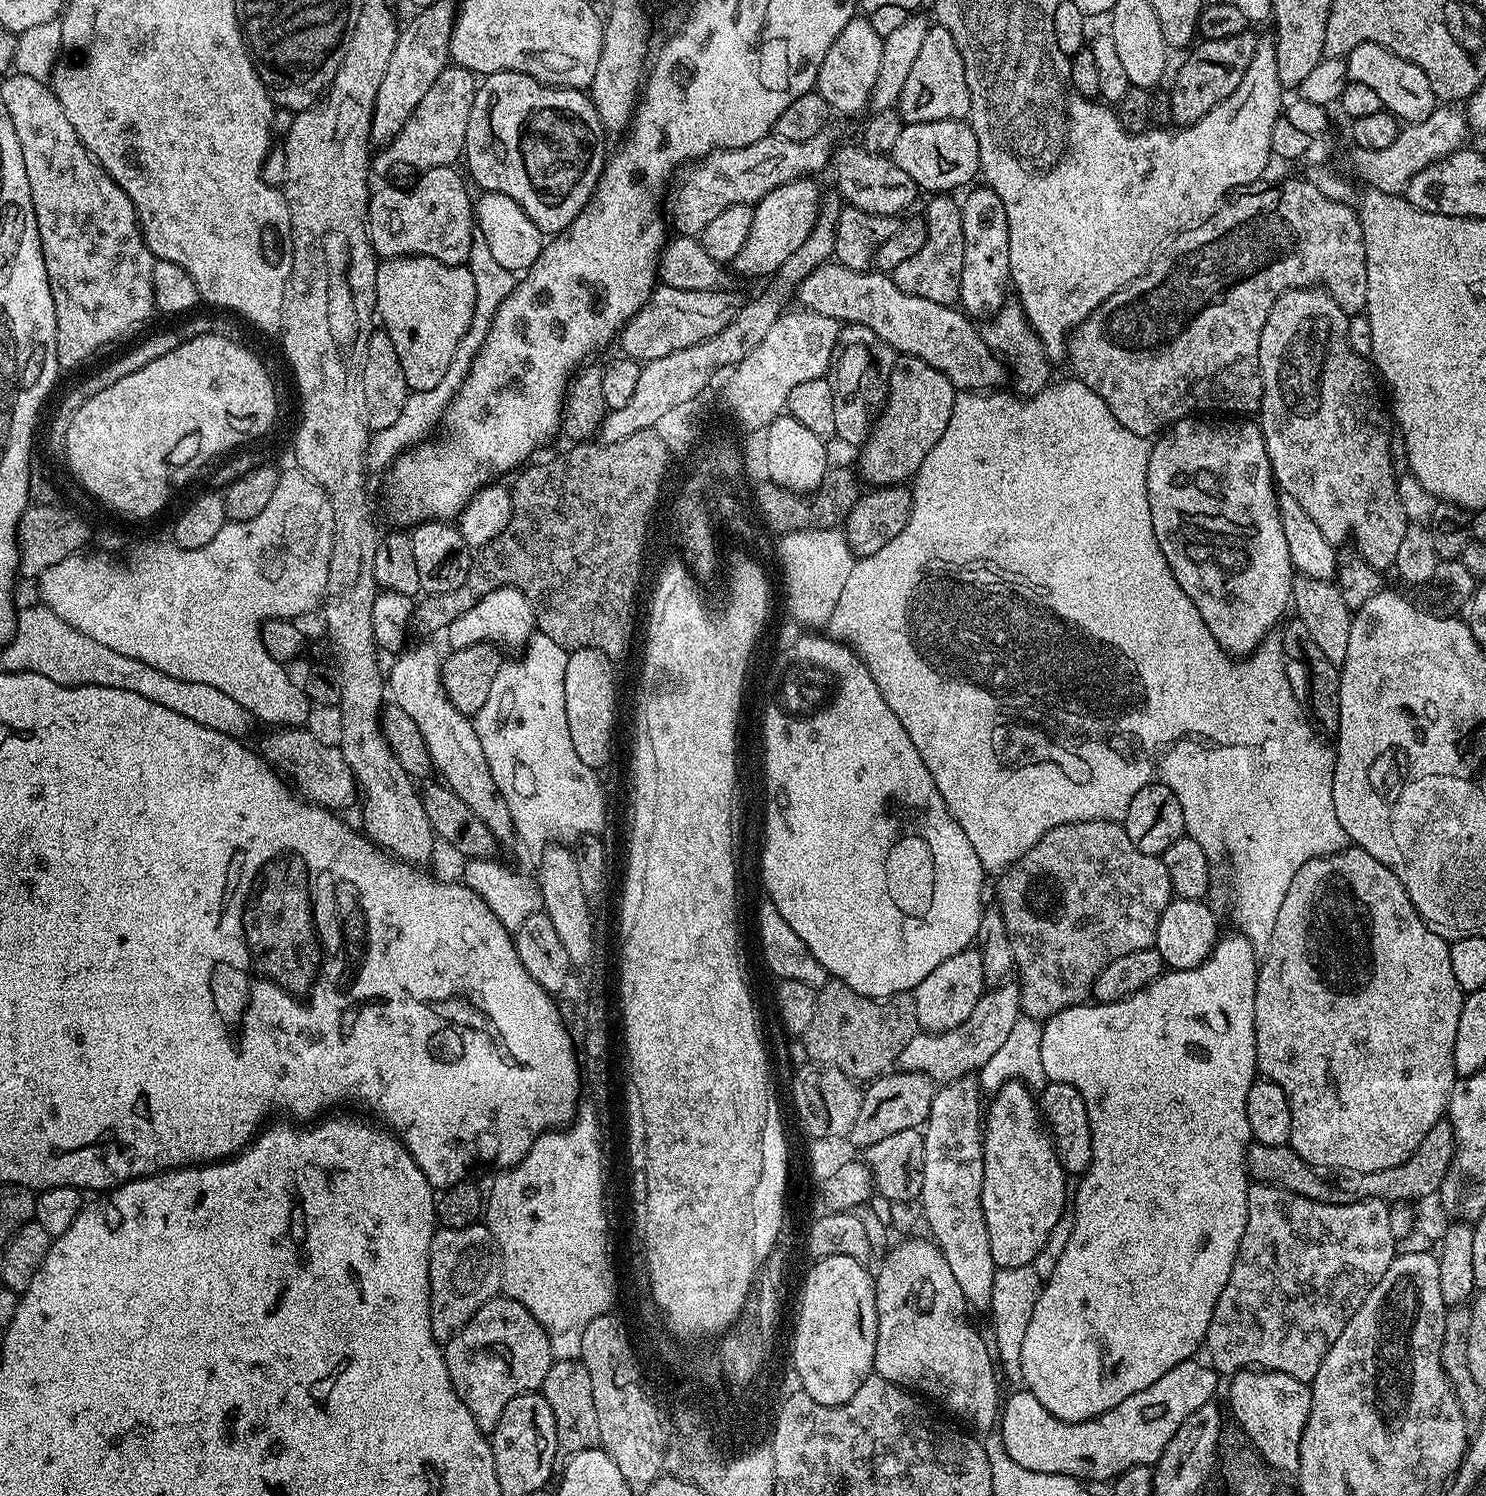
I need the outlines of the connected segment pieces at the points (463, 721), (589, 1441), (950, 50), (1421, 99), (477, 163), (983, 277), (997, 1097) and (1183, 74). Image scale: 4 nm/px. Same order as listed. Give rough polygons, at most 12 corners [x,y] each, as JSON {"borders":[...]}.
{"borders":[[[401,651],[386,684],[435,771],[494,834],[513,839],[508,797],[476,725],[440,680],[441,653]],[[553,1359],[540,1392],[554,1413],[552,1471],[600,1447],[581,1361]],[[929,27],[902,86],[904,124],[964,120],[970,90],[950,30]],[[1374,42],[1348,52],[1349,81],[1370,86],[1405,125],[1438,107],[1430,78]],[[521,72],[477,87],[462,153],[545,234],[592,199],[591,95]],[[975,188],[960,204],[958,304],[991,318],[1010,292],[1002,198]],[[1033,1089],[982,1120],[982,1214],[997,1269],[1027,1268],[1069,1177]],[[1201,39],[1172,84],[1173,125],[1238,90],[1258,39]]]}

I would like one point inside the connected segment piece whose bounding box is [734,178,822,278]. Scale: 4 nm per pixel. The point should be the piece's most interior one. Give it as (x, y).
(780, 223)

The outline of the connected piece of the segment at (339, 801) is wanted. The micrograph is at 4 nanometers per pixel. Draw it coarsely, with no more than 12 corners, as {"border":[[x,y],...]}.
{"border":[[277,727],[258,751],[307,803],[357,803],[335,743]]}

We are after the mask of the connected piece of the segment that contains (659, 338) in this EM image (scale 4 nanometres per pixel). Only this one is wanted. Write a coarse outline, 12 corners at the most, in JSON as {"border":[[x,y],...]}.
{"border":[[666,283],[618,333],[647,362],[714,338],[741,298]]}

